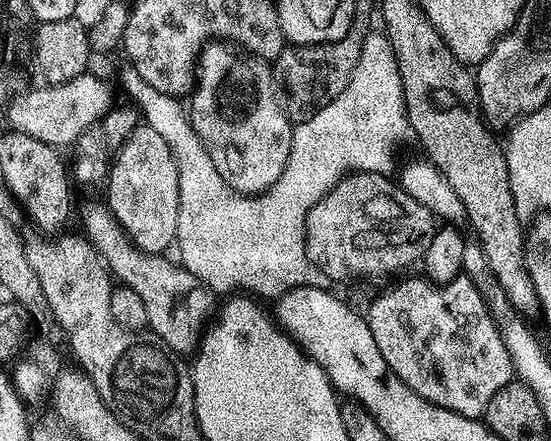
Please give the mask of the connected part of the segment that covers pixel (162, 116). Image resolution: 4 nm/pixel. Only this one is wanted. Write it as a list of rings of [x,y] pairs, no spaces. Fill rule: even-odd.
[[[370,30],[362,41],[359,61],[351,73],[347,89],[343,89],[339,97],[335,97],[309,118],[294,126],[291,153],[287,157],[287,165],[279,181],[275,181],[275,185],[268,191],[252,197],[234,193],[223,181],[223,177],[219,177],[178,96],[159,93],[159,89],[147,85],[147,81],[139,77],[139,69],[135,69],[135,65],[127,61],[121,61],[118,65],[117,79],[121,82],[122,89],[138,103],[133,102],[143,116],[144,126],[155,129],[155,133],[163,137],[171,157],[175,159],[179,183],[175,247],[176,250],[181,250],[181,266],[197,276],[198,284],[204,285],[214,293],[233,293],[236,292],[233,291],[236,287],[242,287],[245,290],[242,292],[252,293],[257,297],[280,297],[296,287],[312,287],[322,282],[321,271],[309,263],[304,242],[299,241],[299,233],[305,229],[307,213],[322,197],[331,193],[331,189],[335,189],[338,181],[346,175],[370,171],[392,176],[399,167],[397,150],[411,139],[409,119],[405,115],[405,90],[401,84],[399,61],[395,57],[393,42],[389,40],[388,34],[378,31]]]

